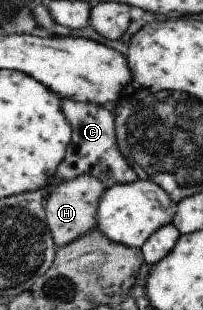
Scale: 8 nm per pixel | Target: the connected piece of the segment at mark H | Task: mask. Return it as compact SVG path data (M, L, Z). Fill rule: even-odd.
M89 174L78 175L76 178L59 182L45 190L43 211L46 226L50 231L52 242L56 248L75 241L80 235L94 229L94 212L99 196L105 186Z

